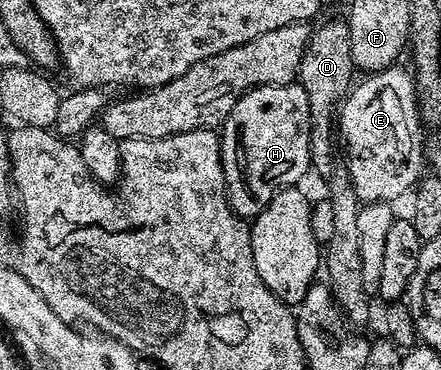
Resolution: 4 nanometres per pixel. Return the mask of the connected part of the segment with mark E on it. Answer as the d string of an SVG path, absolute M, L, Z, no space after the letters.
M402 65L386 68L365 76L366 79L355 82L340 107L340 139L346 142L346 160L344 166L350 172L350 180L356 189L359 204L388 203L401 195L409 196L413 192L424 171L423 124L419 120L418 99L414 91L411 72Z

